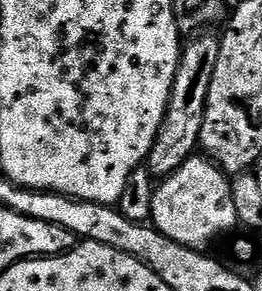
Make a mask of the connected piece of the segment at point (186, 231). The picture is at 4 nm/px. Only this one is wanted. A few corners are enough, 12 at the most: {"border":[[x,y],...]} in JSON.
{"border":[[194,155],[154,188],[151,224],[208,250],[238,228],[233,182]]}

